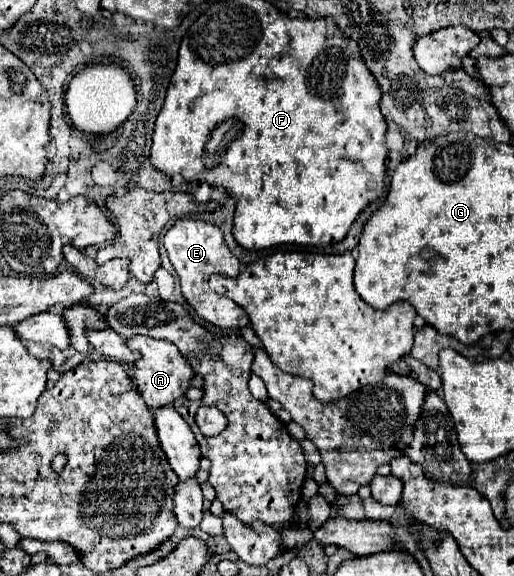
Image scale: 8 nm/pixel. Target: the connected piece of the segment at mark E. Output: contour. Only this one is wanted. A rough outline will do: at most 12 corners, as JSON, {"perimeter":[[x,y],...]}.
{"perimeter":[[177,220],[165,232],[183,296],[221,328],[249,324],[209,276],[237,276],[217,224]]}

